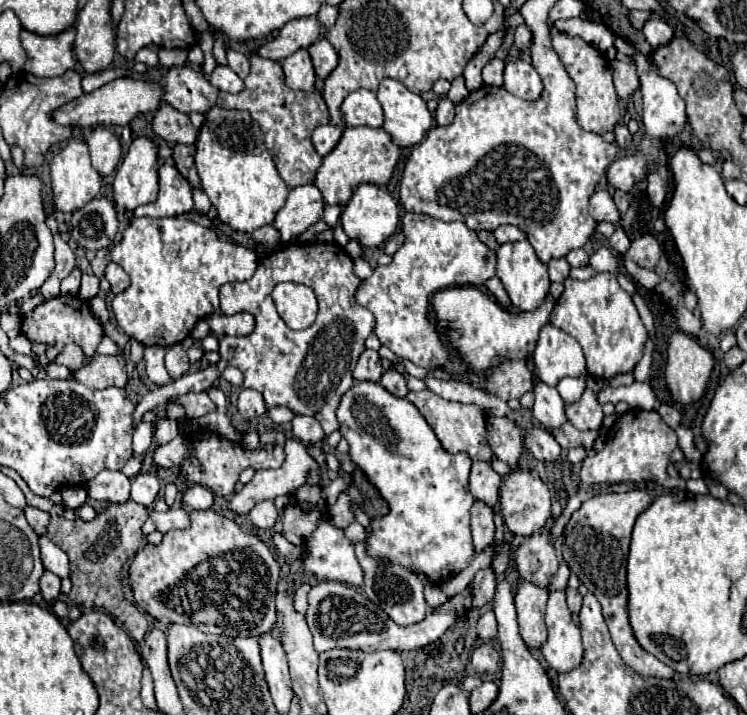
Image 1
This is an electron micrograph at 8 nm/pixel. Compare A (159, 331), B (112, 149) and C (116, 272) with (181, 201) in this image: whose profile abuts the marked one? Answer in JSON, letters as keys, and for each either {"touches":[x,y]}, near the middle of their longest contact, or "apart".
{"A":{"touches":[153,216]},"B":"apart","C":"apart"}

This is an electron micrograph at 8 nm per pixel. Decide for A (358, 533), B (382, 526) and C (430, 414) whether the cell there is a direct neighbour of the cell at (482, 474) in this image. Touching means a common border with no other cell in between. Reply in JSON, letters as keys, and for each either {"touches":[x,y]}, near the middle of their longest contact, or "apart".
{"A":"apart","B":{"touches":[468,482]},"C":{"touches":[482,460]}}

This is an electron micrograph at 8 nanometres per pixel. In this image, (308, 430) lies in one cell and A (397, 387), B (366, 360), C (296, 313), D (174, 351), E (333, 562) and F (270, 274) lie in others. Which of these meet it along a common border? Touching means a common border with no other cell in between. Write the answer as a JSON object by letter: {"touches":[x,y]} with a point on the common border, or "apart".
{"A":"apart","B":"apart","C":"apart","D":"apart","E":"apart","F":{"touches":[315,419]}}

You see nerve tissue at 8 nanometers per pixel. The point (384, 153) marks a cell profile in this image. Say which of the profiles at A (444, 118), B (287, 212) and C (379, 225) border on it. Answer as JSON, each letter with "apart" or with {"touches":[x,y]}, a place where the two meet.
{"A":"apart","B":{"touches":[321,193]},"C":{"touches":[360,185]}}

